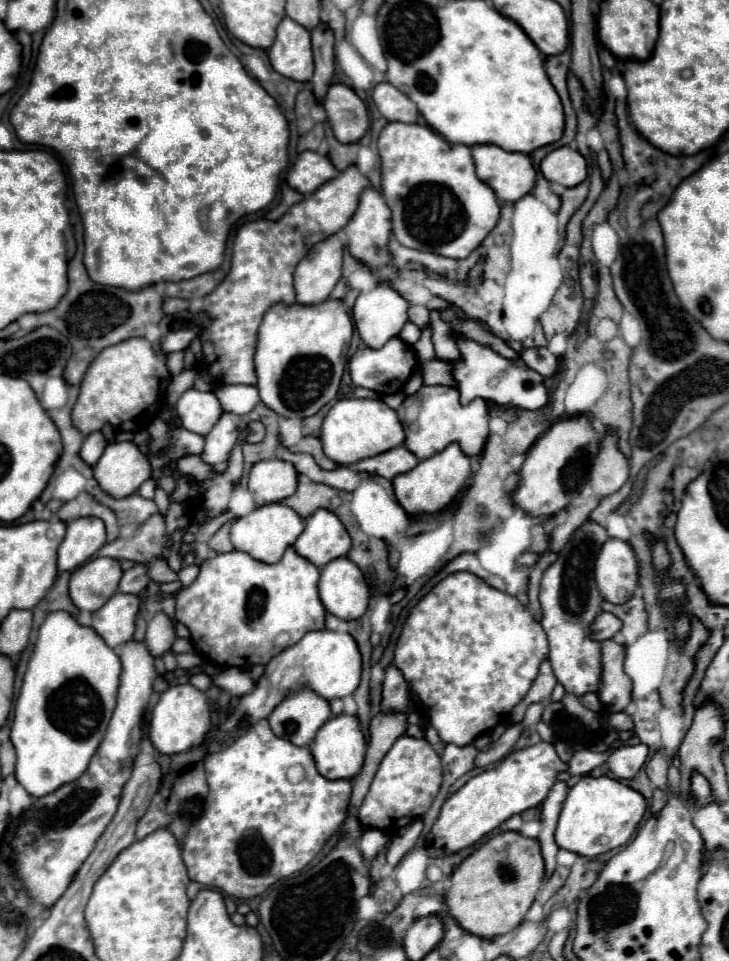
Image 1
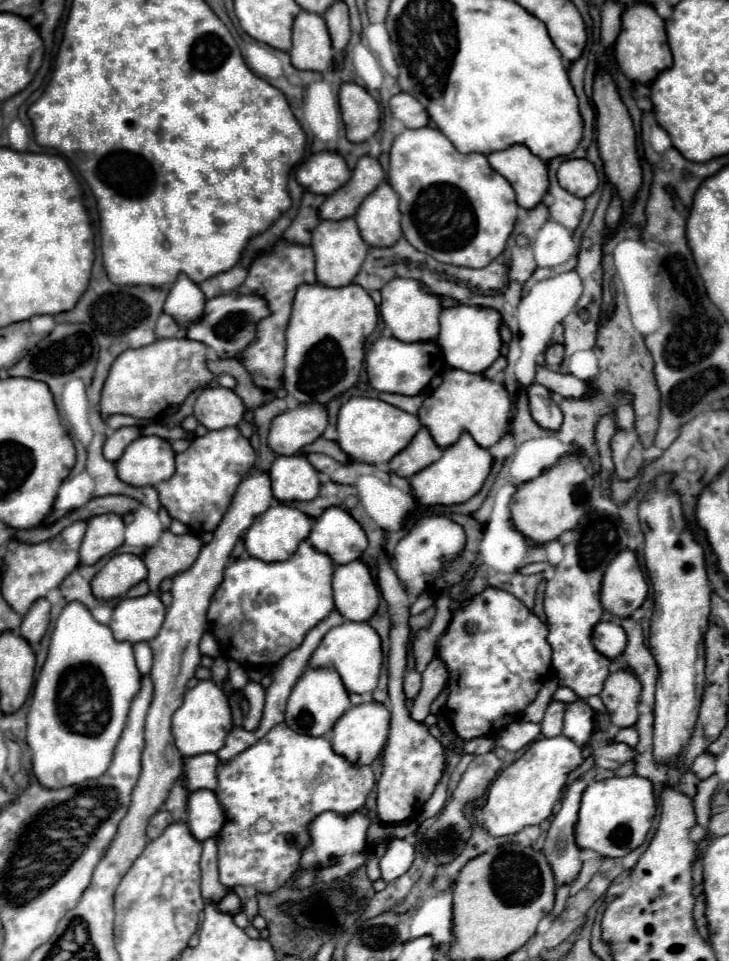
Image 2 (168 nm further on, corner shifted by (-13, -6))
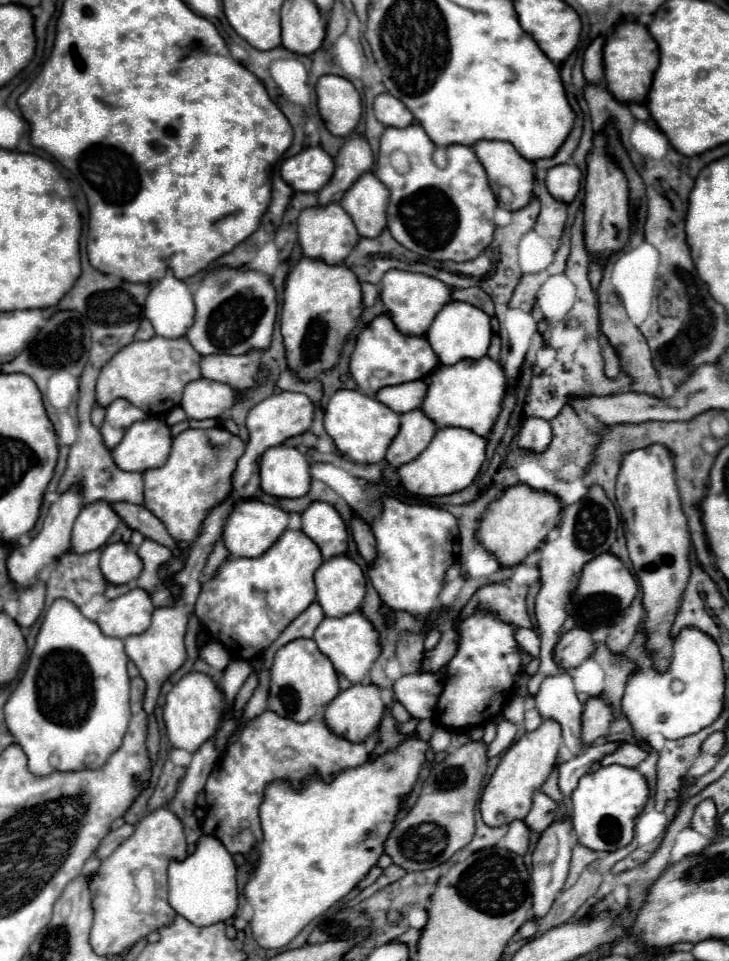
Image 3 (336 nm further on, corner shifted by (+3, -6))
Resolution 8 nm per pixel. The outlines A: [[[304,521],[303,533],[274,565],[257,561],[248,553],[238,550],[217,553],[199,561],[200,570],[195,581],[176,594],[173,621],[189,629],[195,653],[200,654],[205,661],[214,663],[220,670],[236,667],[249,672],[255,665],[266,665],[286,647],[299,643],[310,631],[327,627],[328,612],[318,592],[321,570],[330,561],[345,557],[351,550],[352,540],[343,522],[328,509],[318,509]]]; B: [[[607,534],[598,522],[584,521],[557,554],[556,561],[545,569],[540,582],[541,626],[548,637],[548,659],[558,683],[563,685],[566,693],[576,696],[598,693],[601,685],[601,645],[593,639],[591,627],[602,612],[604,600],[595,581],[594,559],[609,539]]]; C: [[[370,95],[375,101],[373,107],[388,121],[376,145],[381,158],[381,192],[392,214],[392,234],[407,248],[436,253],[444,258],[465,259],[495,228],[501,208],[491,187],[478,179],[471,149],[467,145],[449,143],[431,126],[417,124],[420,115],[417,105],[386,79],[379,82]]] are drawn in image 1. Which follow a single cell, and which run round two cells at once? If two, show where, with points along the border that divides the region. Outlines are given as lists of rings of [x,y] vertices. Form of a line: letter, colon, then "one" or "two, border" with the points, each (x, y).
A: two, border (293, 546), (301, 556), (309, 560), (320, 570)
B: one
C: two, border (388, 122), (402, 122), (416, 123)

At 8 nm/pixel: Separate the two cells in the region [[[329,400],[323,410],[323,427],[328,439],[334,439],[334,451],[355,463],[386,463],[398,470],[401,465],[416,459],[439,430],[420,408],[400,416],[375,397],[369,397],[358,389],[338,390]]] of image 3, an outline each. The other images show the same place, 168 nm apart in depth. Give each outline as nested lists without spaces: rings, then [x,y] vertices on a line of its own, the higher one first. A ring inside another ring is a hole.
[[[358,389],[338,390],[329,400],[323,410],[323,427],[328,439],[334,439],[334,451],[355,463],[382,465],[388,446],[400,429],[401,416]]]
[[[420,408],[403,413],[400,429],[388,446],[384,463],[398,470],[401,465],[416,459],[432,442],[438,430]]]

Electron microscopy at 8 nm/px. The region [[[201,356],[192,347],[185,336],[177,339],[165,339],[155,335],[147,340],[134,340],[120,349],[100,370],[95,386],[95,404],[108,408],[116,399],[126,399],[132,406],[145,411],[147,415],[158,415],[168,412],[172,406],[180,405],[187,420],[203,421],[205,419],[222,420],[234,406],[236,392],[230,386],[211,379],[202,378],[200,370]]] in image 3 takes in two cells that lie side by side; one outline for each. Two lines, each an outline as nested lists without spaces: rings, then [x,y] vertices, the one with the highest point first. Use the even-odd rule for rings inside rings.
[[[155,335],[147,340],[134,340],[133,343],[129,343],[118,353],[115,353],[100,370],[95,386],[95,404],[108,408],[108,405],[116,399],[126,399],[126,401],[132,403],[132,406],[145,411],[147,415],[164,414],[172,406],[180,404],[188,383],[202,378],[200,361],[201,356],[185,336],[177,339],[165,339]]]
[[[201,378],[186,385],[179,405],[188,415],[187,420],[222,420],[234,406],[235,396],[230,386]]]

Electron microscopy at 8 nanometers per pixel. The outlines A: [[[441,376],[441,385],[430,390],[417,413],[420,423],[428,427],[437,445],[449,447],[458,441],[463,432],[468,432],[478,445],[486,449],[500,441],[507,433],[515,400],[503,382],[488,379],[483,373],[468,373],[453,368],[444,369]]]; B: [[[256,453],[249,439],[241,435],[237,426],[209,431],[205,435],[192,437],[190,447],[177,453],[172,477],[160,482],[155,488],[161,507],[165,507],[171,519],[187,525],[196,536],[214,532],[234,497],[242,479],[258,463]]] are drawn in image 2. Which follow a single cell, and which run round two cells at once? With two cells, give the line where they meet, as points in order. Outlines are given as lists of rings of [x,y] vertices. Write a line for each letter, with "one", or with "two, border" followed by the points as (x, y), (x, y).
A: one
B: one

